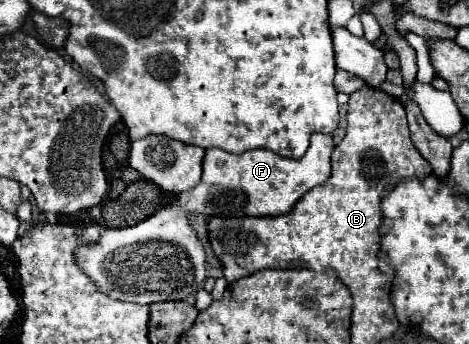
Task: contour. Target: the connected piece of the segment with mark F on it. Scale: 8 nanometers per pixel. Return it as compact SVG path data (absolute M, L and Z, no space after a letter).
M311 133L311 145L301 159L283 159L267 149L253 149L241 155L223 149L207 149L203 157L203 179L197 187L179 195L179 209L203 217L263 217L289 213L301 195L329 179L331 153L333 135L327 133Z

